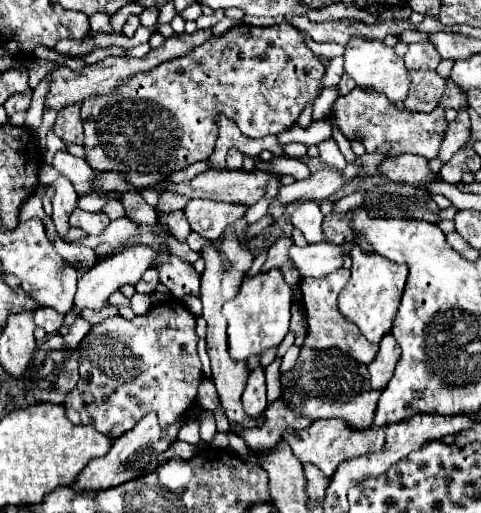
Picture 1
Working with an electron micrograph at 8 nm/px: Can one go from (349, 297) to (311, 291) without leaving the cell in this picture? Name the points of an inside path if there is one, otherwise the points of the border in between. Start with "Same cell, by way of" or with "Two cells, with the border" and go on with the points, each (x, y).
Two cells, with the border (350, 270), (351, 276), (348, 284), (344, 286), (337, 299), (338, 310), (344, 315), (346, 320), (355, 324), (372, 344), (379, 345)

